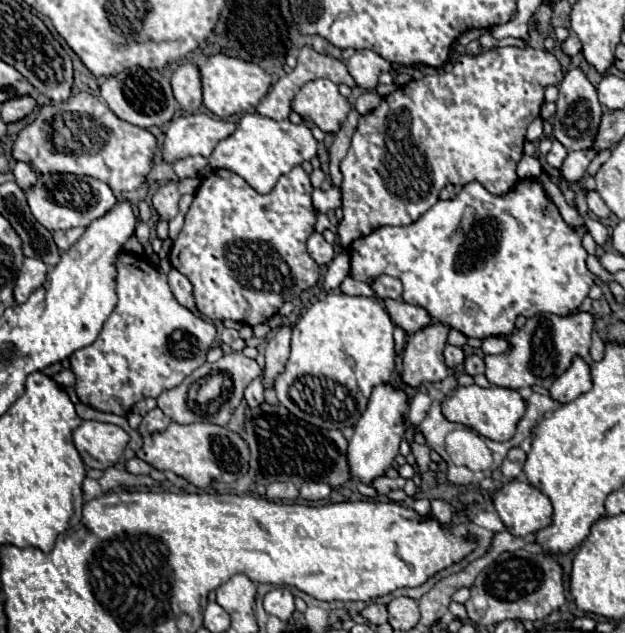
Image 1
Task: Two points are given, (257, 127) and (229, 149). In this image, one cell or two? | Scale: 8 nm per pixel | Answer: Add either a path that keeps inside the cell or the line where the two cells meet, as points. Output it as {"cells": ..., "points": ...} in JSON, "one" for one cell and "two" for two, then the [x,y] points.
{"cells":"one","points":[[235,144]]}

